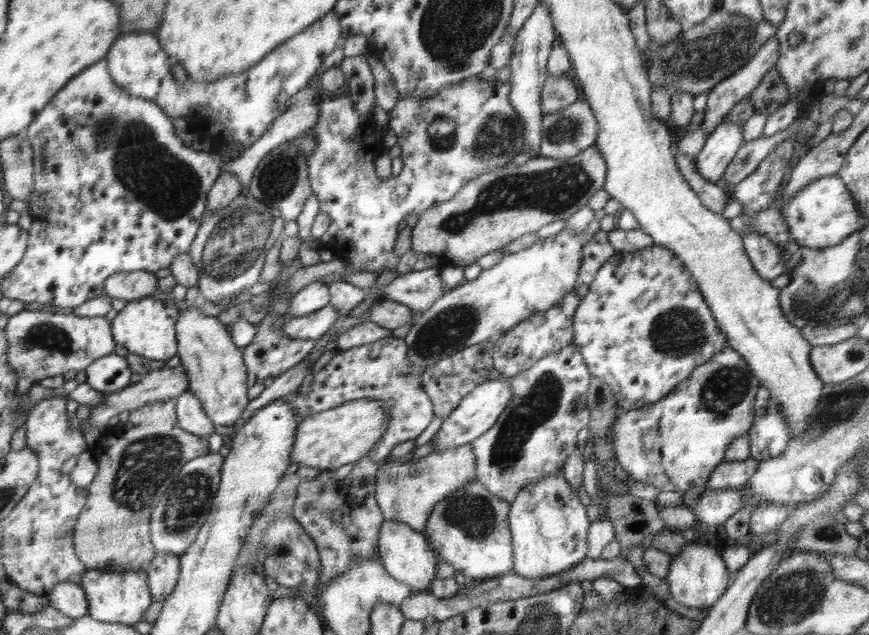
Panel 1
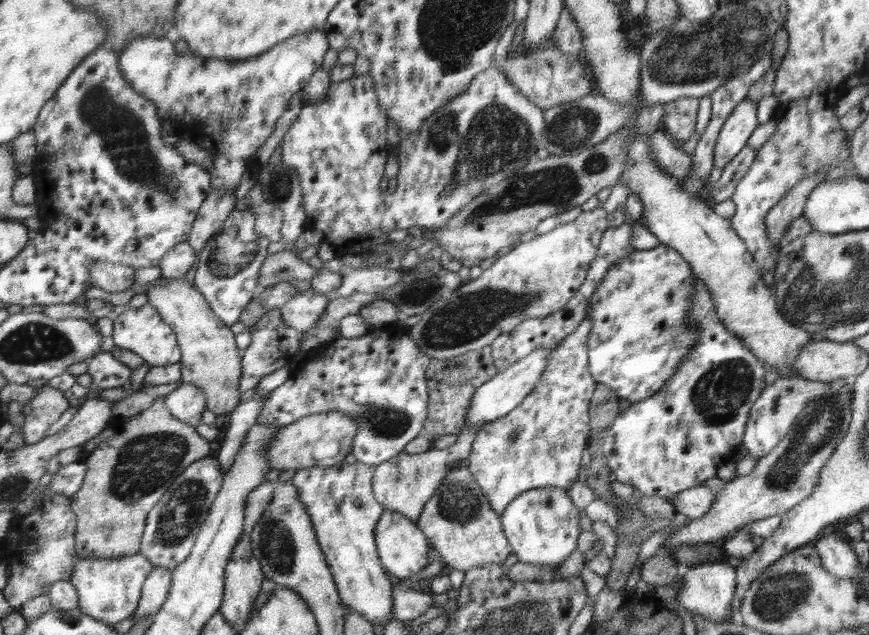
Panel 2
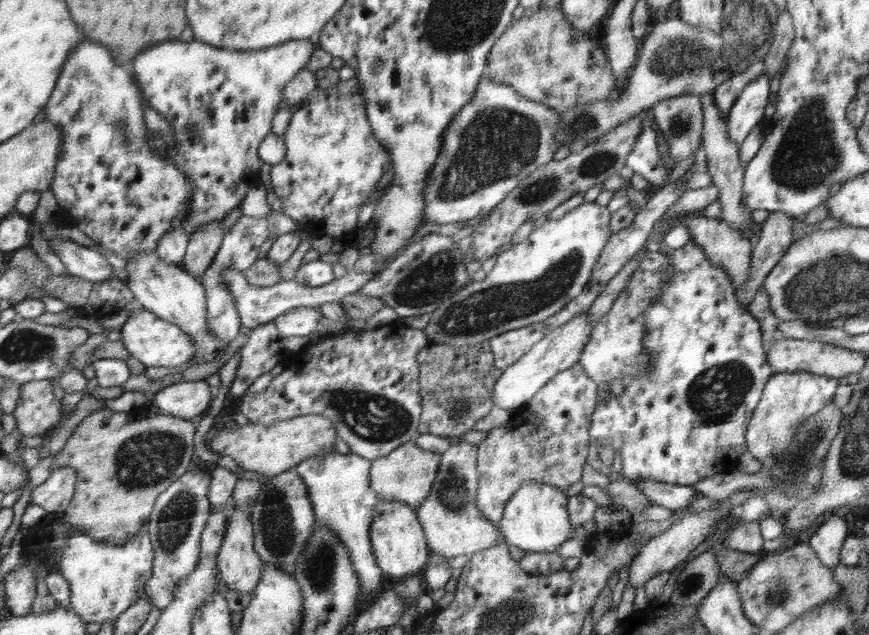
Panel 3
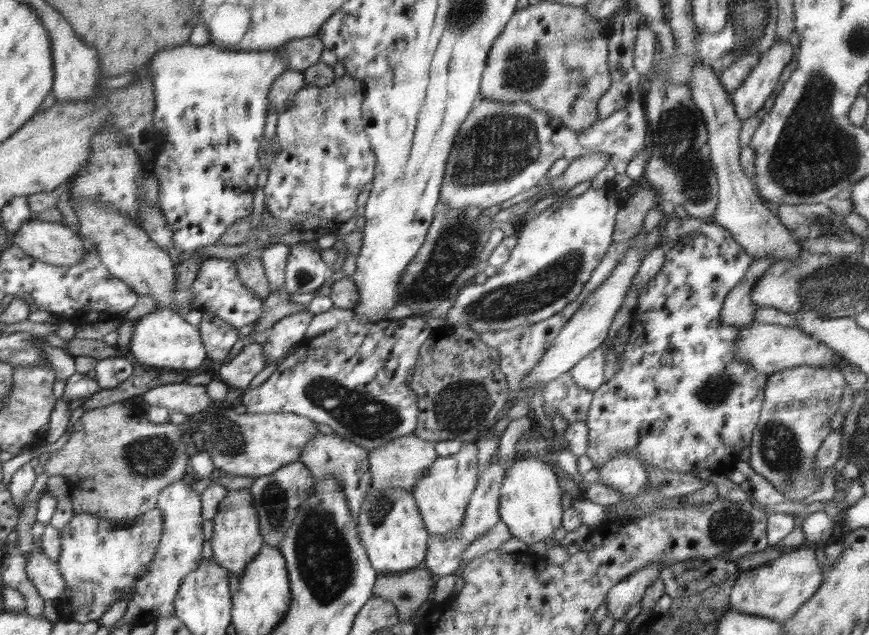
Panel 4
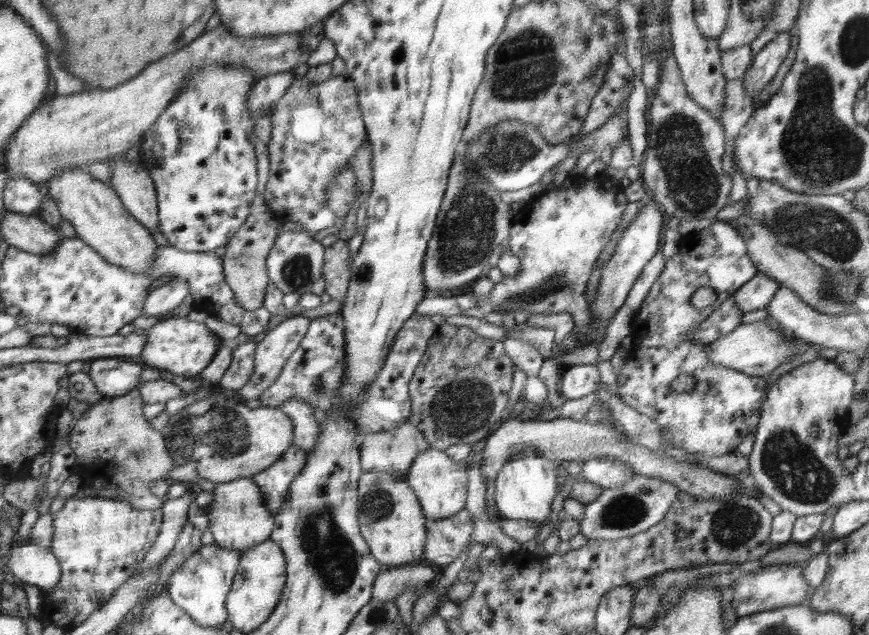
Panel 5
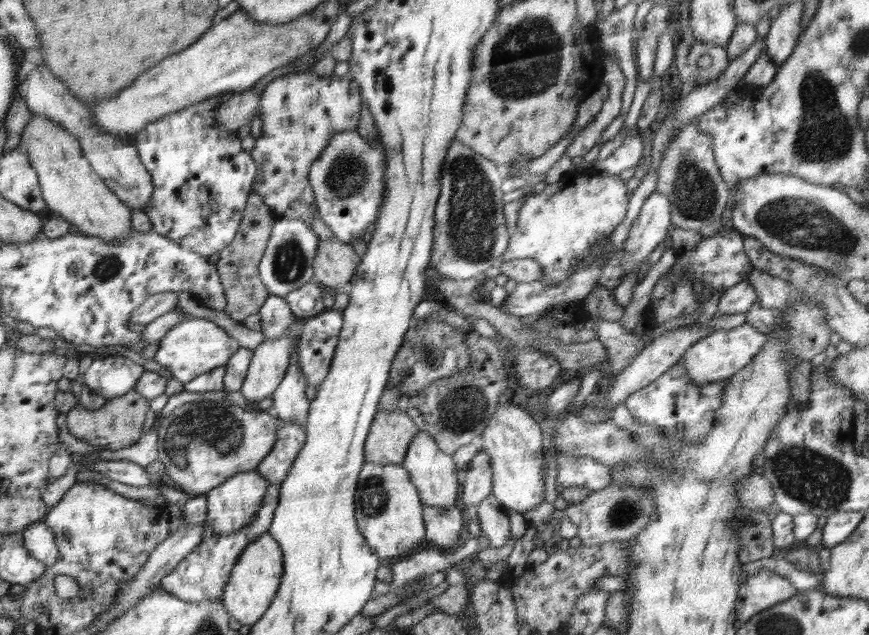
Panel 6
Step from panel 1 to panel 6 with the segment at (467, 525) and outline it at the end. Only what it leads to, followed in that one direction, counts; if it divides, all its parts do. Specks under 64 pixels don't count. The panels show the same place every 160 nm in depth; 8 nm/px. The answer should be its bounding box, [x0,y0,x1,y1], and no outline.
[401,430,462,507]

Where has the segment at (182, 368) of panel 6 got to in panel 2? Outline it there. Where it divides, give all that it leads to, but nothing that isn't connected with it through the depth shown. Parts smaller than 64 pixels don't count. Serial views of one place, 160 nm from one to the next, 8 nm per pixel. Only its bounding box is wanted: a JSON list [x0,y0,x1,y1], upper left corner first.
[112,303,182,366]

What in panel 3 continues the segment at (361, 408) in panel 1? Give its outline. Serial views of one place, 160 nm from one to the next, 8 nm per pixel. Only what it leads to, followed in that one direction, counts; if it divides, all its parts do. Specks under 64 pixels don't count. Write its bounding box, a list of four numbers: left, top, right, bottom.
[212,415,336,478]

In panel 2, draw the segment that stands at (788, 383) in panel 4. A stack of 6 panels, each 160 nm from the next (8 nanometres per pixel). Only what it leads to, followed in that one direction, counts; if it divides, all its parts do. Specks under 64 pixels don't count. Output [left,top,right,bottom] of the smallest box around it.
[743,373,830,459]

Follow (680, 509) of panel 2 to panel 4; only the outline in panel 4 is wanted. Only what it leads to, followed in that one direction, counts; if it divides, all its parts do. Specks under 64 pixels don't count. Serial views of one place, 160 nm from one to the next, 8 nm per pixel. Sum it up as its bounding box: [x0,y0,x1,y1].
[597,454,649,496]

